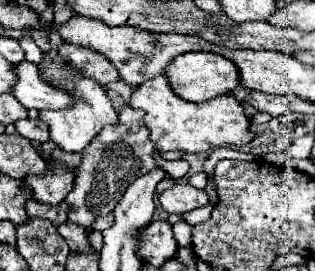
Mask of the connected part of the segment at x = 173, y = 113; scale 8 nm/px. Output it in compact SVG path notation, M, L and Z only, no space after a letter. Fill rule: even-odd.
M156 76L156 78L144 82L140 88L136 88L130 96L130 106L140 108L140 110L146 112L144 124L150 130L150 140L156 144L156 150L180 150L180 152L194 154L194 152L208 152L208 150L214 150L214 148L220 148L220 146L246 146L256 136L250 130L250 118L244 114L242 104L232 94L212 98L204 104L194 104L194 102L188 102L188 100L182 100L172 90L166 76Z

